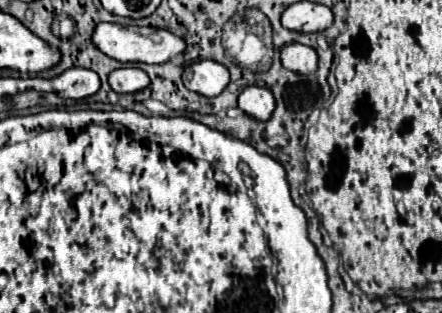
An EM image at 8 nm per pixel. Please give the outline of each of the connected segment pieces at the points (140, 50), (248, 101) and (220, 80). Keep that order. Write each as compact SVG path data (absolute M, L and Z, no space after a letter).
M97 24L95 34L93 34L95 46L107 54L109 58L115 58L119 62L135 62L135 64L165 64L169 60L175 60L183 56L187 44L179 36L171 34L169 30L161 28L139 28L139 26L119 26L119 24Z
M249 86L239 96L239 110L253 116L255 120L265 122L271 118L273 110L275 110L275 98L267 88Z
M201 60L185 68L183 82L191 92L213 98L229 86L229 70L213 60Z

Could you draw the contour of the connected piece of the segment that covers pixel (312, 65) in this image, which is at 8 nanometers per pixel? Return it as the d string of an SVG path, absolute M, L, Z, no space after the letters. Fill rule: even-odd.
M287 44L281 50L281 62L297 74L313 74L317 70L317 52L305 44Z

